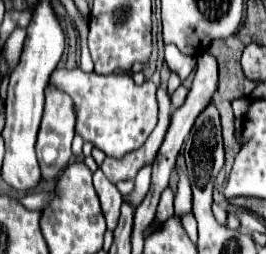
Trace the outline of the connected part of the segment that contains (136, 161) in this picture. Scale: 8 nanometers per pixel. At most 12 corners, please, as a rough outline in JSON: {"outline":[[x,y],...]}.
{"outline":[[145,146],[123,158],[105,158],[103,174],[115,184],[145,166]]}

